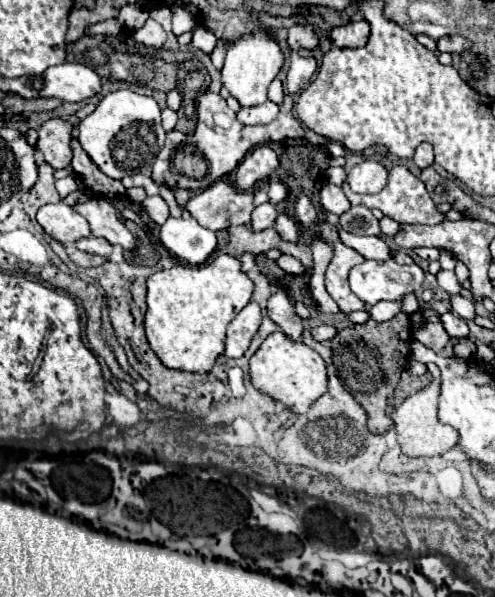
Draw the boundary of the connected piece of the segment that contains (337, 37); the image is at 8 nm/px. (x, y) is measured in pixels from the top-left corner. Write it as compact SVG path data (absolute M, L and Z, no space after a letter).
M364 19L342 25L342 27L334 27L330 31L330 39L332 39L334 47L340 47L340 49L364 47L368 43L368 35L370 35L370 25Z

